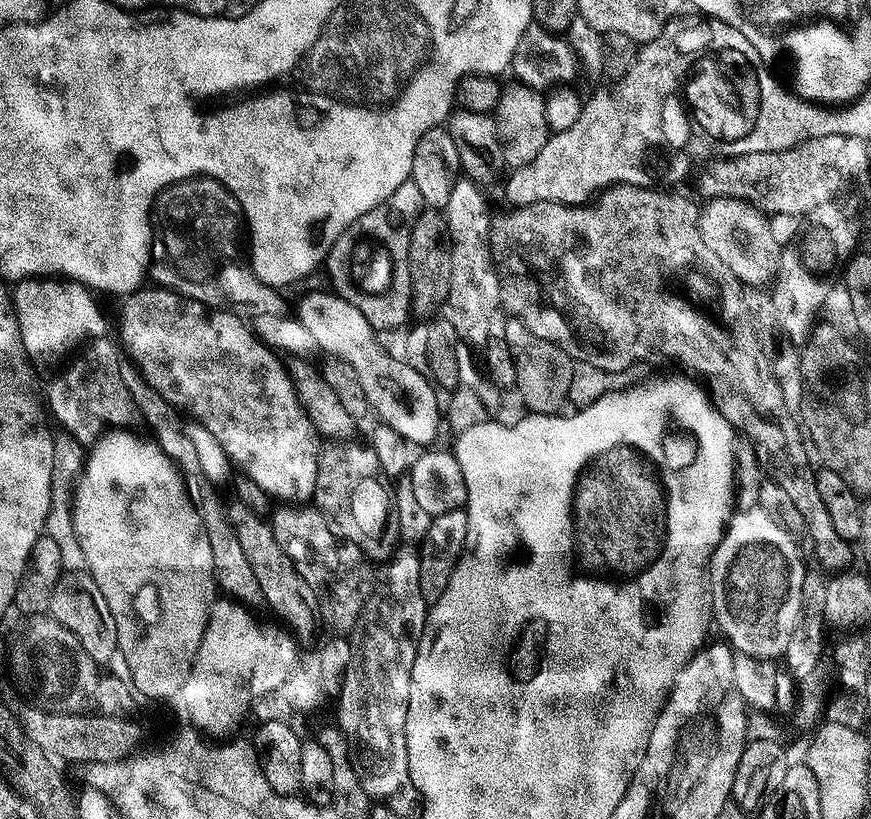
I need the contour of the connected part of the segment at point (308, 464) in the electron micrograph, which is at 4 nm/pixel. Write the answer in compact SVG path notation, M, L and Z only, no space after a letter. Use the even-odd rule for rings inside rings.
M141 286L123 297L118 335L123 351L144 381L173 409L189 412L195 423L206 426L206 430L218 438L233 465L239 471L241 468L247 479L258 482L273 501L311 501L314 482L318 478L322 440L300 404L285 361L273 349L266 347L236 313L210 308L170 288L148 287Z

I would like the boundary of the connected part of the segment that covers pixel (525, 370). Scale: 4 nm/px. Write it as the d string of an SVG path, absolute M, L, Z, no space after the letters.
M516 319L504 320L504 332L502 338L510 346L510 354L516 363L516 387L515 391L522 394L522 402L529 413L537 416L554 416L561 411L563 404L569 403L570 378L574 378L574 361L559 346L543 341L538 335L532 334L529 329Z

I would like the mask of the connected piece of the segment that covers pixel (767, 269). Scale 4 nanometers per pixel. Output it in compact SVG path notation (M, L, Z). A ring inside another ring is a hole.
M713 196L705 204L708 205L699 209L698 218L702 242L706 242L711 252L722 258L722 262L742 285L767 285L776 267L777 255L782 251L782 244L776 241L768 225L769 217L748 201L737 197Z

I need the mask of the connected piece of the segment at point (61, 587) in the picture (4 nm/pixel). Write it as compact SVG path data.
M65 571L58 578L58 586L54 586L54 594L50 594L48 612L66 630L70 630L78 638L82 650L90 654L97 666L104 666L111 656L117 655L118 630L114 626L114 614L110 614L110 606L106 606L106 598L102 598L102 590L98 590L98 582L88 571Z

